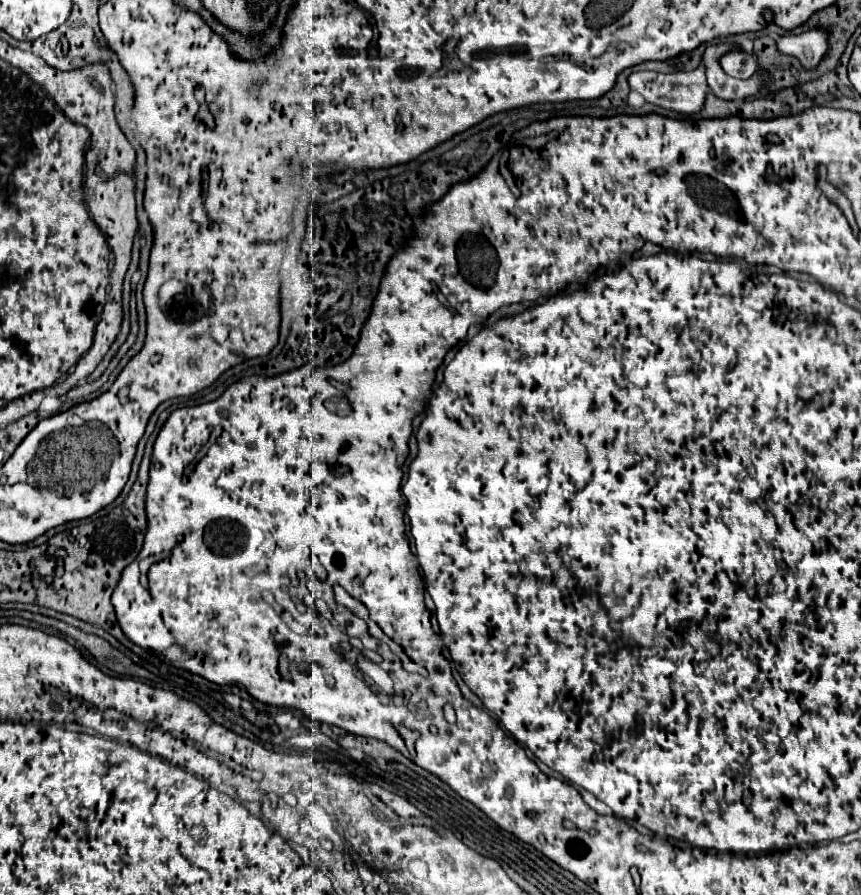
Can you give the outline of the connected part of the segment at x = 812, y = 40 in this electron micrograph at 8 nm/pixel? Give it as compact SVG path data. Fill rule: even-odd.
M811 28L801 34L791 34L791 36L781 36L777 40L777 48L783 54L795 56L801 60L805 70L817 68L821 62L823 54L827 52L827 30L825 28Z

